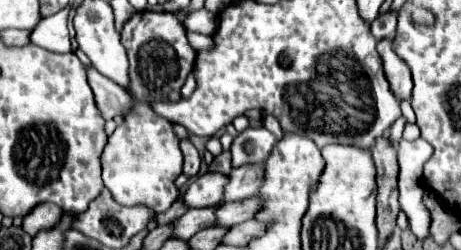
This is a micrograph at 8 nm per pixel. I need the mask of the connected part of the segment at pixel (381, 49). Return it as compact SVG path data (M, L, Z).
M382 39L378 41L378 53L384 61L384 71L386 77L390 81L390 87L394 91L394 95L398 99L410 99L412 95L412 77L410 77L410 69L408 65L404 65L404 61L396 55L394 47L392 47L392 39Z

